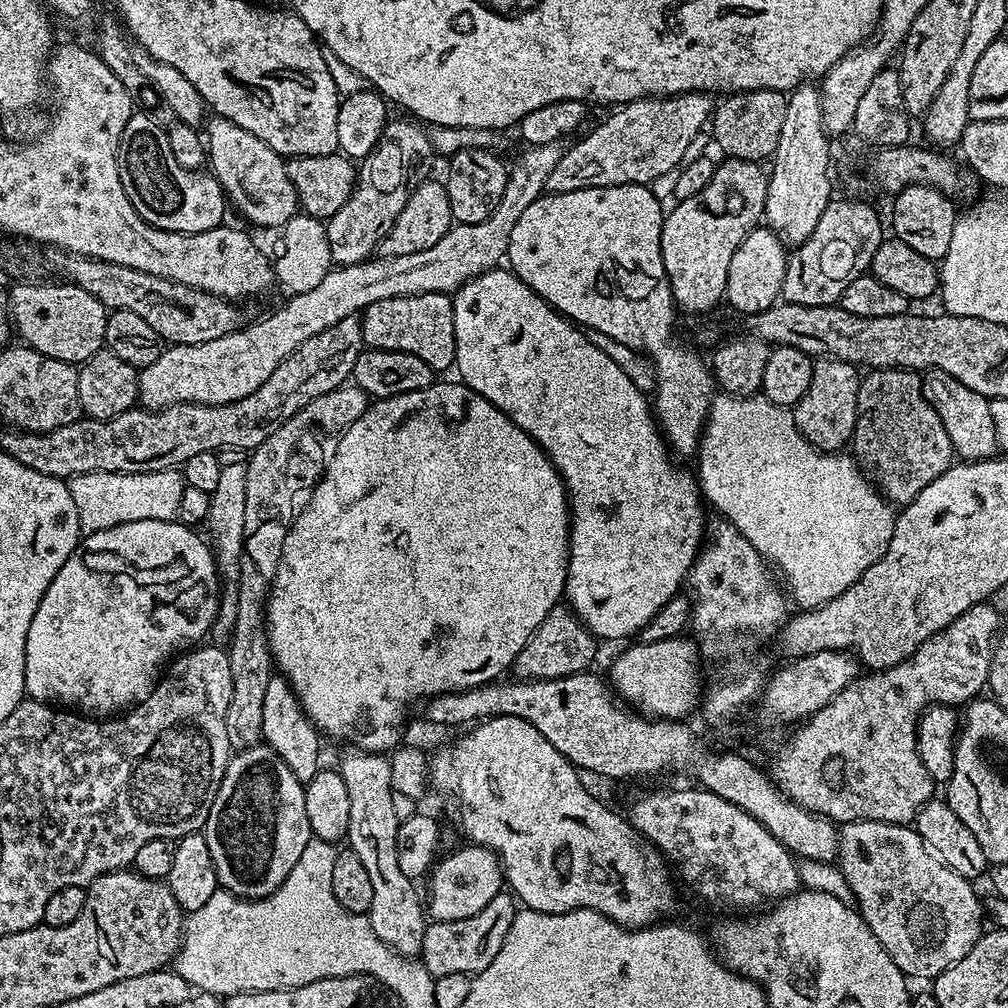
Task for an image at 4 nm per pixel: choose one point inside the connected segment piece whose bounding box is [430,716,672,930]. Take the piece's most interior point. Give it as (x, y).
(561, 849)

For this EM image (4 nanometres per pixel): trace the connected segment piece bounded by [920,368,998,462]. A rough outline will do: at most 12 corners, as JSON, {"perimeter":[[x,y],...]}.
{"perimeter":[[946,370],[920,385],[961,461],[997,455],[991,399]]}

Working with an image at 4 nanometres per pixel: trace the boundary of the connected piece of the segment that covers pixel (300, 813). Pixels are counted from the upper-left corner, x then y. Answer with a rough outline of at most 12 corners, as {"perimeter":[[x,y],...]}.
{"perimeter":[[237,751],[202,834],[216,883],[274,894],[314,839],[304,784]]}

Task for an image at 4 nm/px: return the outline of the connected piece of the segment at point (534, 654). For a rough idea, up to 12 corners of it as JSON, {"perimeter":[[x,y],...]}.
{"perimeter":[[567,605],[550,614],[511,666],[519,680],[587,671],[598,642]]}

